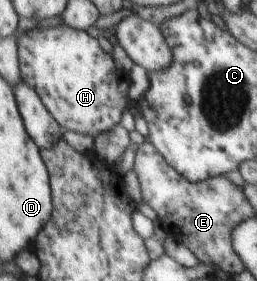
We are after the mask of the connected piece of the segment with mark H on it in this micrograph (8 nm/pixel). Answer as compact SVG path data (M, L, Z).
M59 24L56 27L35 27L22 33L18 39L18 50L23 81L39 93L47 109L64 130L87 134L95 140L100 133L113 129L121 121L123 111L134 104L129 99L131 77L127 72L115 67L113 55L109 55L99 45L99 37L94 30L78 30L67 24Z

